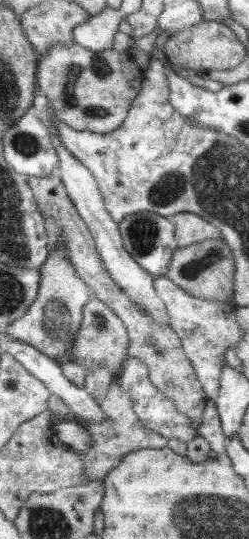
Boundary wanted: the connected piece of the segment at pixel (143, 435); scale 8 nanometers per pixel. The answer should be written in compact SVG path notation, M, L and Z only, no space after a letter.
M119 375L114 376L114 380L108 387L103 397L93 397L99 404L99 411L105 415L104 421L80 421L80 424L89 430L94 443L87 452L79 454L84 463L84 474L86 481L102 480L105 474L112 470L121 461L123 456L137 449L163 449L168 444L168 439L146 428L142 421L137 418L133 410L133 404L129 394L122 389L118 382Z

